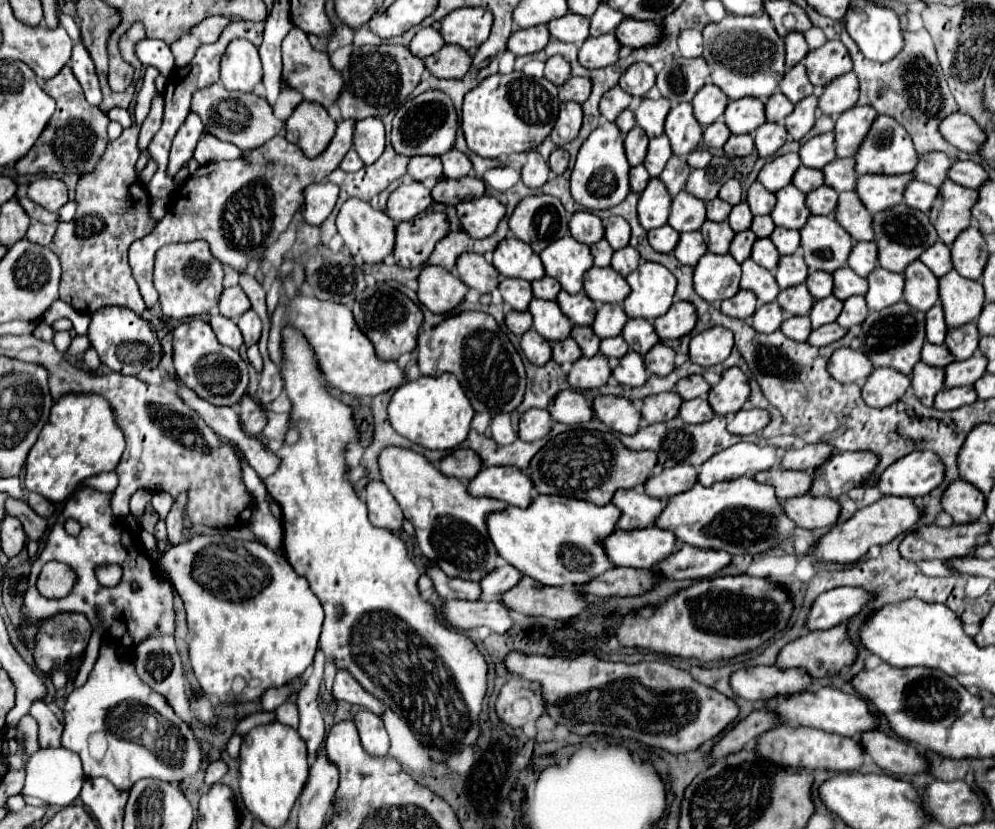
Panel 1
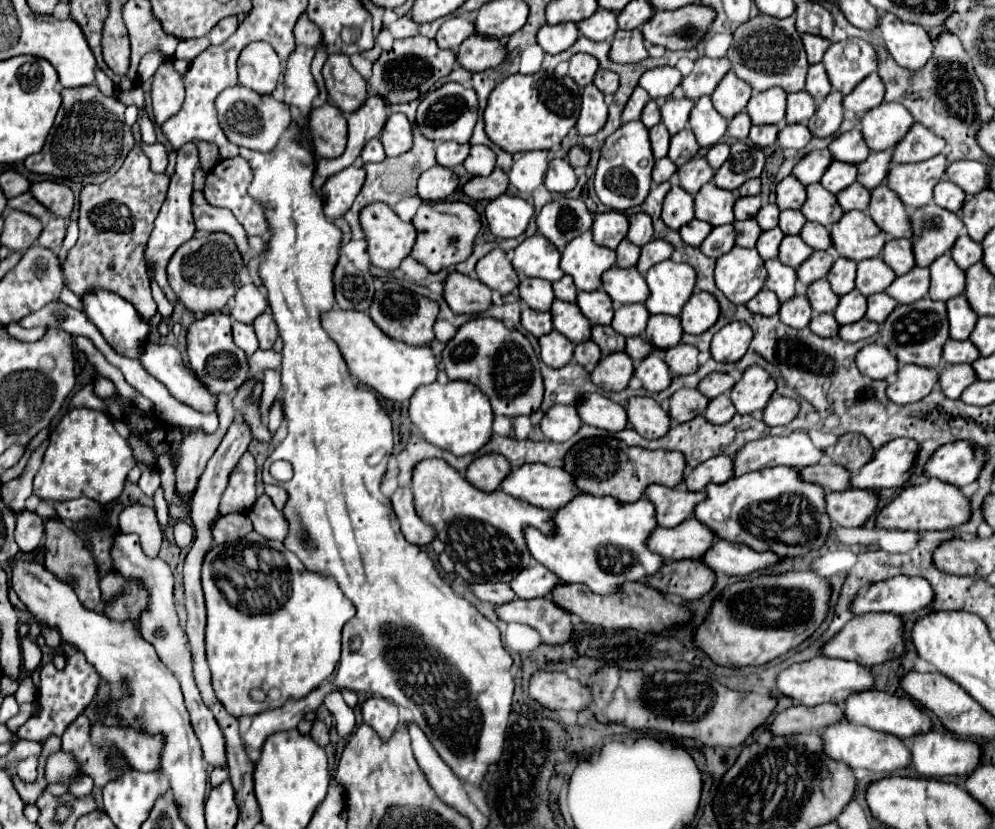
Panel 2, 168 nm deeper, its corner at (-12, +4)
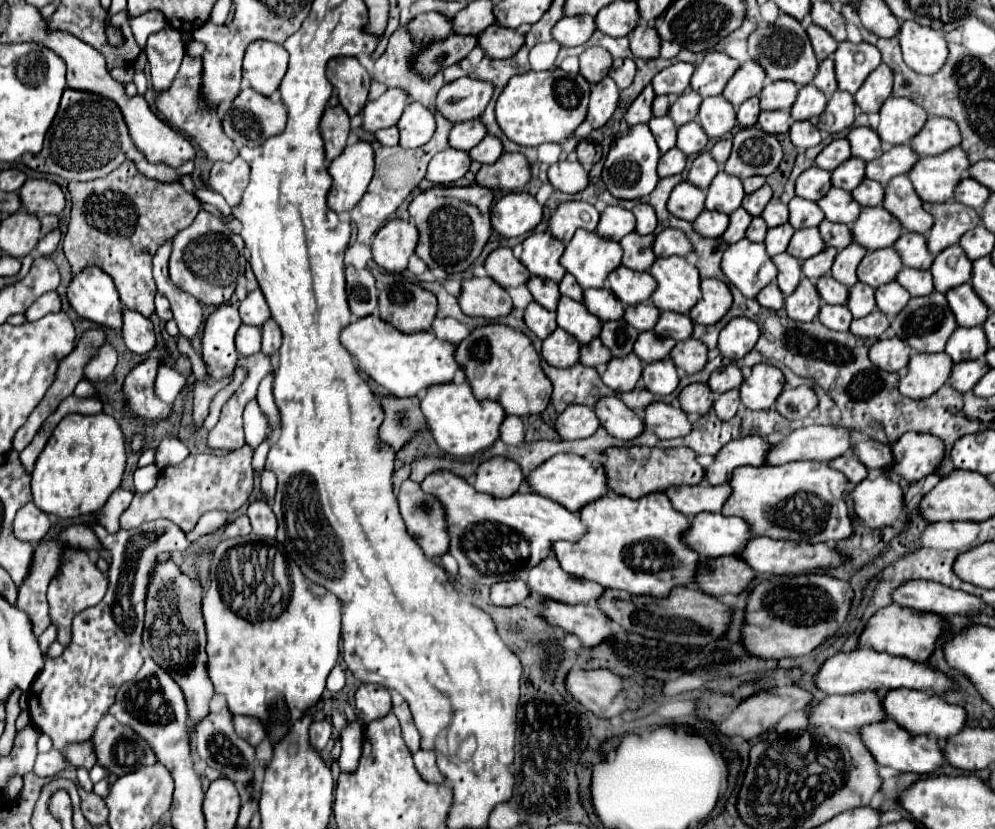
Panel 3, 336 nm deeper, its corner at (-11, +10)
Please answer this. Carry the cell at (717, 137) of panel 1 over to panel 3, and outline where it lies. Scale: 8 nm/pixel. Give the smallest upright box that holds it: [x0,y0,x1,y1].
[737,97,761,127]

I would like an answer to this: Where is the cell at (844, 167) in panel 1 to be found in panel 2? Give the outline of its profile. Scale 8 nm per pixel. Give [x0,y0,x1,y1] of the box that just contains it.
[858,151,892,189]

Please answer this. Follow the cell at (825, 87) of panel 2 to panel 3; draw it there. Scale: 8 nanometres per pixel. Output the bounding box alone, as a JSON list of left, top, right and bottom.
[813,59,837,97]

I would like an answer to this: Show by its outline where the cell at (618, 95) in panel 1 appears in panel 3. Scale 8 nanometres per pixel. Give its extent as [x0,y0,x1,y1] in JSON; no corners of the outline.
[625,85,653,125]

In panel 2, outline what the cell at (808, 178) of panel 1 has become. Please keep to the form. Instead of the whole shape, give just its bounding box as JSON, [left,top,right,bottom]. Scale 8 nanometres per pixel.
[822,161,856,193]

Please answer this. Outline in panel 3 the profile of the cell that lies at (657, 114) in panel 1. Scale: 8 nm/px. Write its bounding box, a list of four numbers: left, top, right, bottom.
[667,91,703,127]

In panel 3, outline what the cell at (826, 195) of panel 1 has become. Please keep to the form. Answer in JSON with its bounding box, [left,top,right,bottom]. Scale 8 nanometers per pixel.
[851,179,883,205]

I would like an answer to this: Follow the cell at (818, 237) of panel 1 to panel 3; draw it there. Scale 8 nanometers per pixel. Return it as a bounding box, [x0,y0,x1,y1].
[851,207,901,251]

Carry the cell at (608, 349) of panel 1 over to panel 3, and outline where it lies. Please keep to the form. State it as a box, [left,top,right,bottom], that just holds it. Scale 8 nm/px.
[633,331,675,363]

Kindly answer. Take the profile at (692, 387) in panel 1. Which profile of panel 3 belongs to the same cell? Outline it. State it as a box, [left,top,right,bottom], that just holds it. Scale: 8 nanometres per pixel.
[707,363,743,395]

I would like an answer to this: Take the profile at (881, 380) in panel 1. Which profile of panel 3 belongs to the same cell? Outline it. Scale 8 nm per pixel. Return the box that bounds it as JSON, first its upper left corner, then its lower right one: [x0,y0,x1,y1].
[899,355,953,399]

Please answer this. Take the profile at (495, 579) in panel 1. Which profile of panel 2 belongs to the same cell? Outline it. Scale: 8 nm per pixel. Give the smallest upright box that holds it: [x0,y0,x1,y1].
[510,563,564,599]

